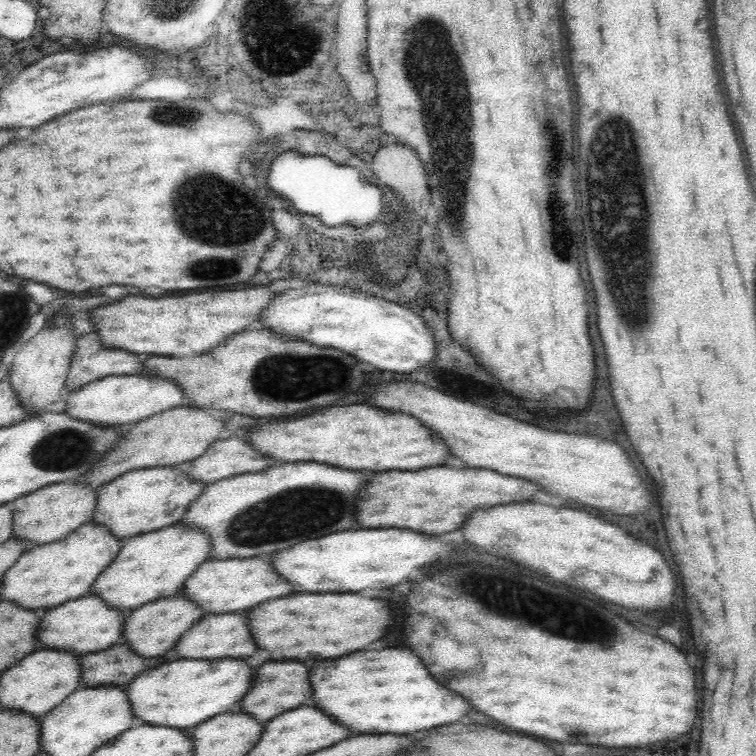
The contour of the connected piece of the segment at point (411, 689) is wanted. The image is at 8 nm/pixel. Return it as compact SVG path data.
M384 648L384 650L360 650L336 660L322 660L314 666L312 684L316 690L316 706L324 712L340 718L356 734L412 734L434 726L454 724L470 712L470 702L454 690L444 690L440 682L428 672L422 658L410 648Z

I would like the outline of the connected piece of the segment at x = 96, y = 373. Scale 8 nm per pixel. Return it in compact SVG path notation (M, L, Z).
M98 331L81 334L76 354L70 362L66 387L72 392L108 375L136 374L144 368L149 354L134 354L116 347L106 347Z

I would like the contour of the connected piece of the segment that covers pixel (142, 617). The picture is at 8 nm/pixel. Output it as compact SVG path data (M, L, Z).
M180 592L169 597L159 598L132 609L128 613L121 642L128 643L138 655L144 655L144 657L157 657L172 653L180 635L196 624L205 614L206 611L196 601L190 599L186 593Z

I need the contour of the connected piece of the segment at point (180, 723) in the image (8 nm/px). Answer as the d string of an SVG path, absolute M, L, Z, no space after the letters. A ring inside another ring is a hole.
M173 656L162 665L140 672L130 684L121 687L128 691L137 722L192 730L216 714L237 709L254 684L254 678L256 668L244 658L191 659Z

